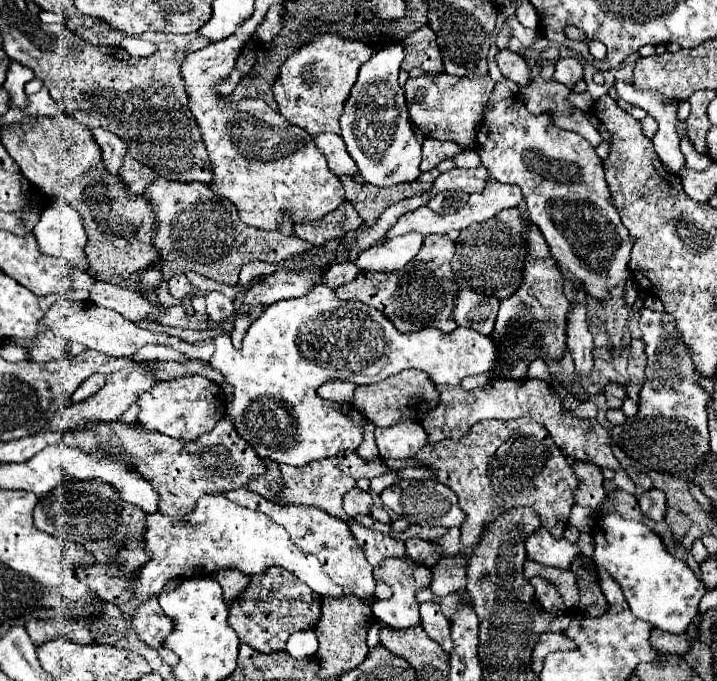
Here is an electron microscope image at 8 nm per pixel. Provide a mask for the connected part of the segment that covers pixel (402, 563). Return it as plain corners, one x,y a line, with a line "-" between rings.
386,558
382,566
374,568
374,580
386,582
394,596
388,602
386,616
376,612
376,618
392,628
412,628
420,624
420,604
416,592
428,588
432,582
432,570
428,566
416,566
404,558

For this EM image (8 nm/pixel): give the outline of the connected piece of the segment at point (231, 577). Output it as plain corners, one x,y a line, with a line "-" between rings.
218,570
218,574
214,578
218,578
218,582
226,594
228,606
230,606
230,602
234,602
234,598
238,598
238,594
246,588
246,582
248,582
248,578
238,570

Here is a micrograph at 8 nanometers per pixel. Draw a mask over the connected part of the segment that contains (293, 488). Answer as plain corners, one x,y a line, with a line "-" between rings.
328,458
328,460
318,460
318,462
310,462
302,468
292,468
282,464
280,466
282,476
284,476
284,488
282,489
282,504
308,504
308,506
318,506
322,510
326,510
328,514
334,514
336,518
348,520
346,512
342,510
342,494
346,494
346,490
354,488
354,480
346,474
340,472
336,458

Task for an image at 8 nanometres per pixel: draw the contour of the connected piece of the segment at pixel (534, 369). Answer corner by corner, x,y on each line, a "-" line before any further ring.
534,360
530,370
528,370
530,378
542,378
542,380
550,380
550,372
548,372
548,364
544,360

